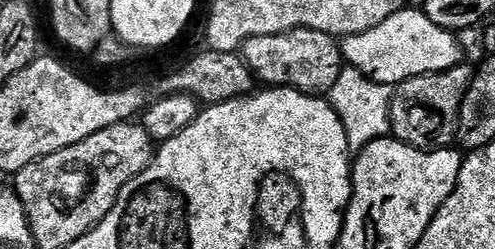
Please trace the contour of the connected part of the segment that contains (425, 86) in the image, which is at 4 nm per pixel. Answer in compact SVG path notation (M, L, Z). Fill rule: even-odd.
M459 65L447 71L412 77L406 83L399 83L394 92L394 100L390 103L390 129L393 138L422 151L449 148L458 133L458 118L466 90L474 79L475 68L466 66Z

